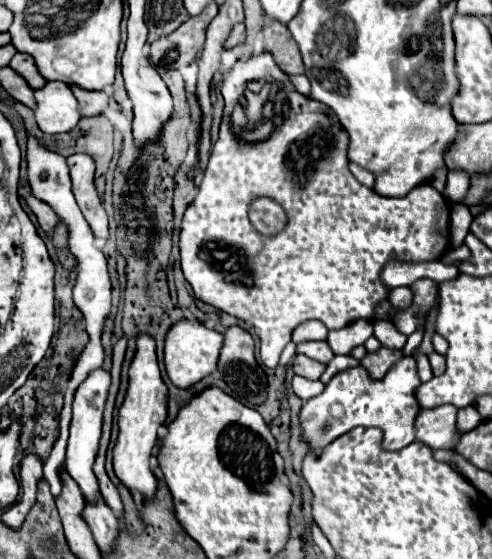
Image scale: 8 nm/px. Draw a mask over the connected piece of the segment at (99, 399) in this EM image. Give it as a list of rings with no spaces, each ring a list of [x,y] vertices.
[[[94,369],[80,383],[80,387],[74,393],[74,401],[72,401],[72,421],[70,421],[70,435],[68,435],[68,445],[66,445],[64,467],[66,467],[68,475],[80,485],[84,497],[88,501],[92,501],[92,497],[100,495],[92,465],[94,465],[94,457],[96,457],[98,441],[100,441],[100,433],[102,433],[102,411],[104,411],[104,403],[108,397],[108,385],[110,385],[110,373],[104,369]]]

